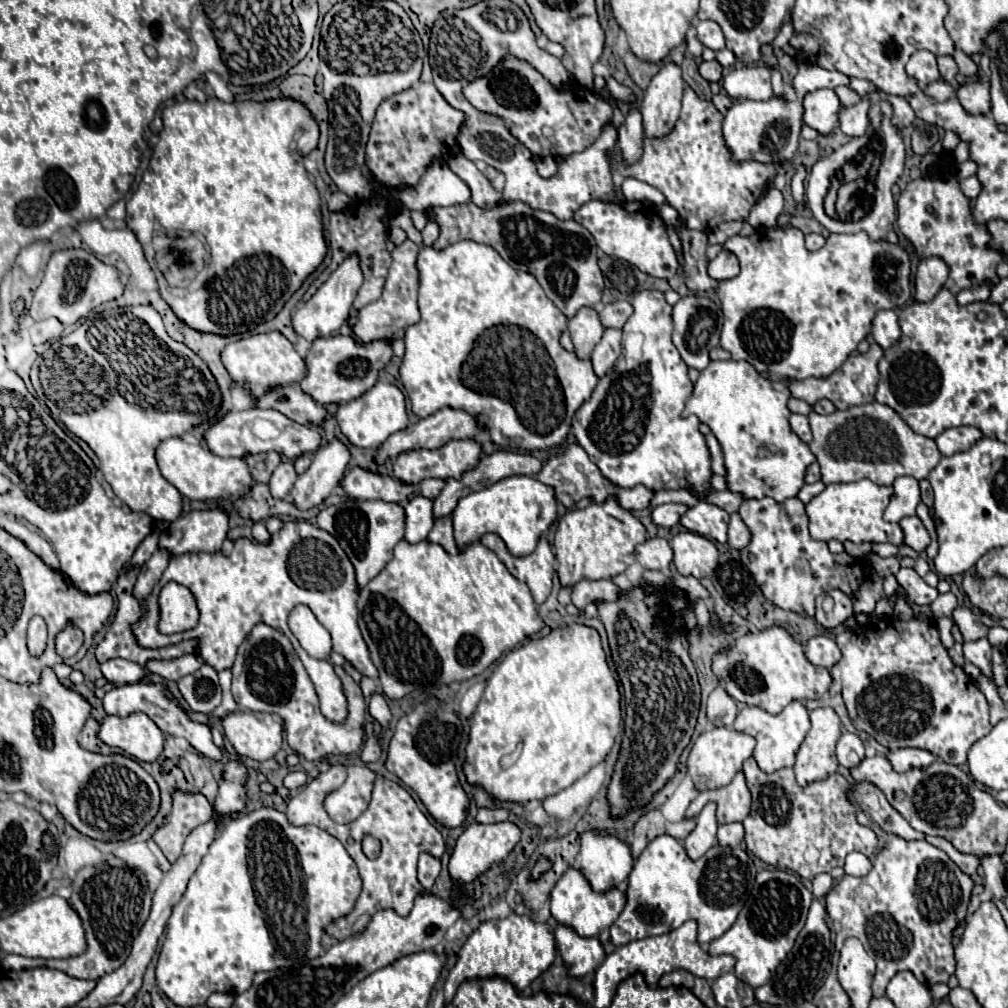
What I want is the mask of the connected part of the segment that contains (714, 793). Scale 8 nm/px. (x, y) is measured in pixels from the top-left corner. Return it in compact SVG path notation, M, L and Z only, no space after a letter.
M738 772L728 786L700 792L696 800L692 800L692 804L688 806L686 818L696 818L698 812L708 802L714 802L718 806L716 820L720 826L730 824L730 822L742 822L750 812L750 792L746 788L742 772Z

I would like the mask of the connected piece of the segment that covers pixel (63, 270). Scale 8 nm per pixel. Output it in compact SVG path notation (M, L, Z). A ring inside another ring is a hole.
M60 250L52 254L46 266L44 280L34 294L28 316L36 322L46 318L58 318L66 326L76 324L80 318L88 316L96 306L122 296L122 290L124 286L114 266L100 262L94 254L86 250Z

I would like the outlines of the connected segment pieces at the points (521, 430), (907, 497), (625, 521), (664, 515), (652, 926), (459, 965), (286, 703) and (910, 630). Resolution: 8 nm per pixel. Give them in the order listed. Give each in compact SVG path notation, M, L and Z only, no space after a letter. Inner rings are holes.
M462 240L462 242L452 244L444 250L434 250L430 246L422 248L418 254L418 270L420 270L418 308L420 308L422 320L406 330L406 338L404 338L406 340L406 354L404 354L402 366L400 366L400 380L402 380L402 384L408 392L408 398L412 402L412 412L418 418L426 418L446 406L454 408L454 410L464 410L464 412L476 416L480 426L484 426L490 432L488 436L494 444L510 446L516 450L532 452L532 450L546 450L546 448L554 448L554 446L564 444L576 410L592 396L592 390L596 388L598 378L594 376L594 370L590 368L590 360L578 360L572 352L566 352L558 344L558 336L560 336L560 332L566 330L568 320L566 320L566 316L562 316L562 312L558 312L558 308L554 308L554 304L550 304L550 298L542 292L542 286L538 284L538 280L534 280L534 276L530 276L528 272L518 272L518 270L510 268L498 256L498 252L494 252L494 248L472 242L472 240Z
M900 476L894 480L894 496L884 514L888 516L890 522L900 522L904 516L914 516L918 502L920 502L918 480L912 476Z
M613 498L603 504L590 502L582 510L566 512L554 534L554 556L558 560L560 584L572 588L580 580L612 580L636 562L634 548L646 540L644 526Z
M662 504L662 506L656 506L656 508L652 510L650 518L652 518L652 522L654 522L656 526L670 528L670 526L678 524L678 520L680 520L682 512L686 512L686 508L688 508L688 506L684 506L684 504Z
M658 836L646 846L628 876L626 904L618 920L610 926L610 940L614 946L622 946L638 938L672 932L686 920L696 920L698 944L706 948L734 924L754 886L756 872L754 858L740 846L722 848L716 844L700 860L690 860L678 840Z
M510 914L506 920L486 920L472 932L472 936L462 946L460 958L444 982L444 1000L448 1004L452 1000L456 988L464 980L494 978L494 976L508 980L520 994L544 970L548 970L548 966L554 962L554 958L556 958L554 934L548 930L546 924L534 922L532 914L524 914L524 916Z
M256 624L246 642L240 646L236 662L232 666L232 694L242 710L278 714L284 720L286 740L290 748L302 754L306 760L320 760L330 754L352 754L364 742L362 724L366 716L366 700L358 696L358 684L342 668L338 668L338 676L342 680L348 680L350 710L344 724L324 722L314 684L304 670L300 658L296 656L290 640L272 626Z
M870 620L836 634L836 644L842 650L842 658L832 666L830 674L842 682L842 698L848 716L858 730L864 730L888 750L914 746L932 752L946 764L960 766L966 762L968 748L990 732L992 724L988 720L986 698L968 674L950 660L934 620Z

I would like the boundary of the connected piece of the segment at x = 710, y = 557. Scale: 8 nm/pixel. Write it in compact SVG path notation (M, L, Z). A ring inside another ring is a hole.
M680 532L672 538L674 550L674 566L682 576L704 578L712 576L718 566L718 550L716 546L694 532Z

